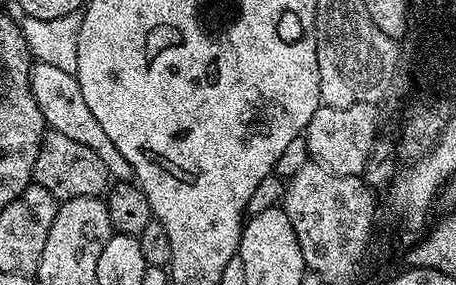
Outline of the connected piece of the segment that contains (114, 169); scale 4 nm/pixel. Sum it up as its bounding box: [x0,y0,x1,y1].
[30,63,133,182]

